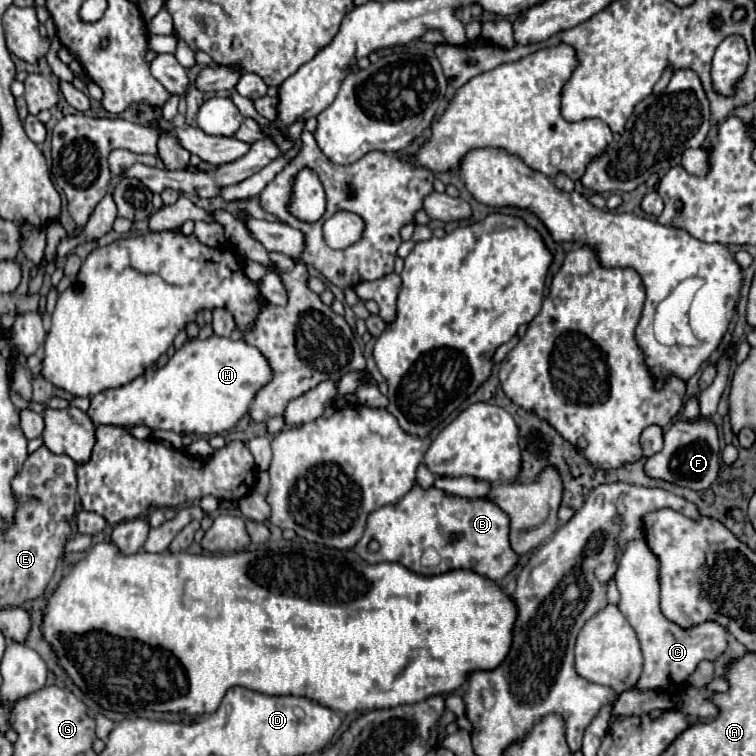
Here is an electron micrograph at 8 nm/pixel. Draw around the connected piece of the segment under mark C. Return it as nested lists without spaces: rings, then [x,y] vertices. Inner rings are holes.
[[[643,539],[627,541],[617,565],[615,581],[621,593],[619,611],[635,629],[643,651],[643,673],[635,685],[637,691],[669,691],[677,693],[687,677],[703,659],[715,661],[727,649],[727,631],[717,623],[703,623],[693,629],[681,629],[667,621],[659,609],[659,561]]]

